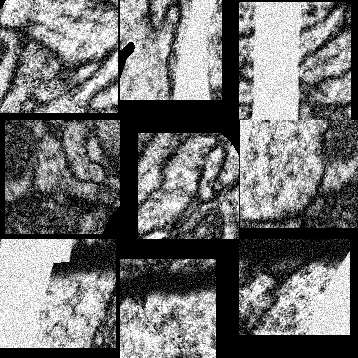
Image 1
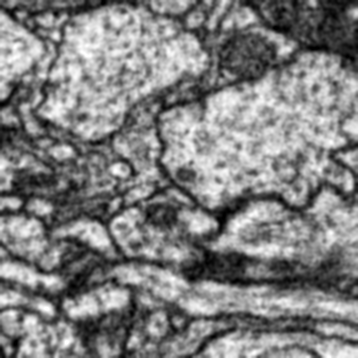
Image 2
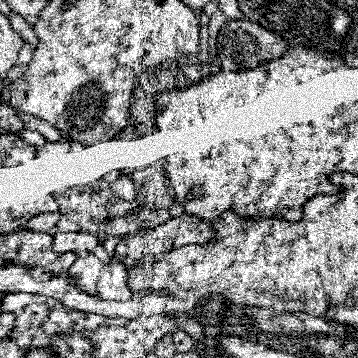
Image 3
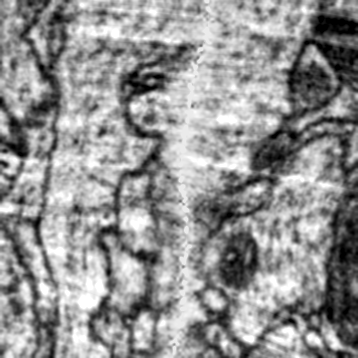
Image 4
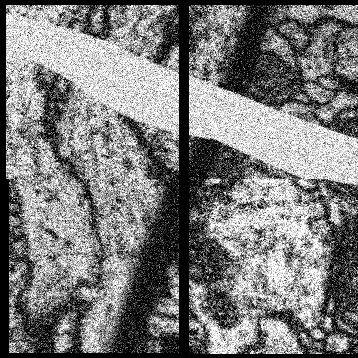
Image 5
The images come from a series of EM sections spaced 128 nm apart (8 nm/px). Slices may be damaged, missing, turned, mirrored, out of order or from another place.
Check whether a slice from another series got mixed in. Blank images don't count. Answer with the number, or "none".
none

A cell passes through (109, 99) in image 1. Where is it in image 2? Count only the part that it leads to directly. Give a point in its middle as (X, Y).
(91, 233)

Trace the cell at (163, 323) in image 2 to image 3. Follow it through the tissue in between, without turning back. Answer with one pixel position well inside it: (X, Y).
(164, 348)

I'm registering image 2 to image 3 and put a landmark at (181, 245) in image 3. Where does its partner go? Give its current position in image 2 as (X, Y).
(178, 226)

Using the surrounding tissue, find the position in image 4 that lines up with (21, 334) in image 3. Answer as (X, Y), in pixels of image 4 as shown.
(24, 345)

